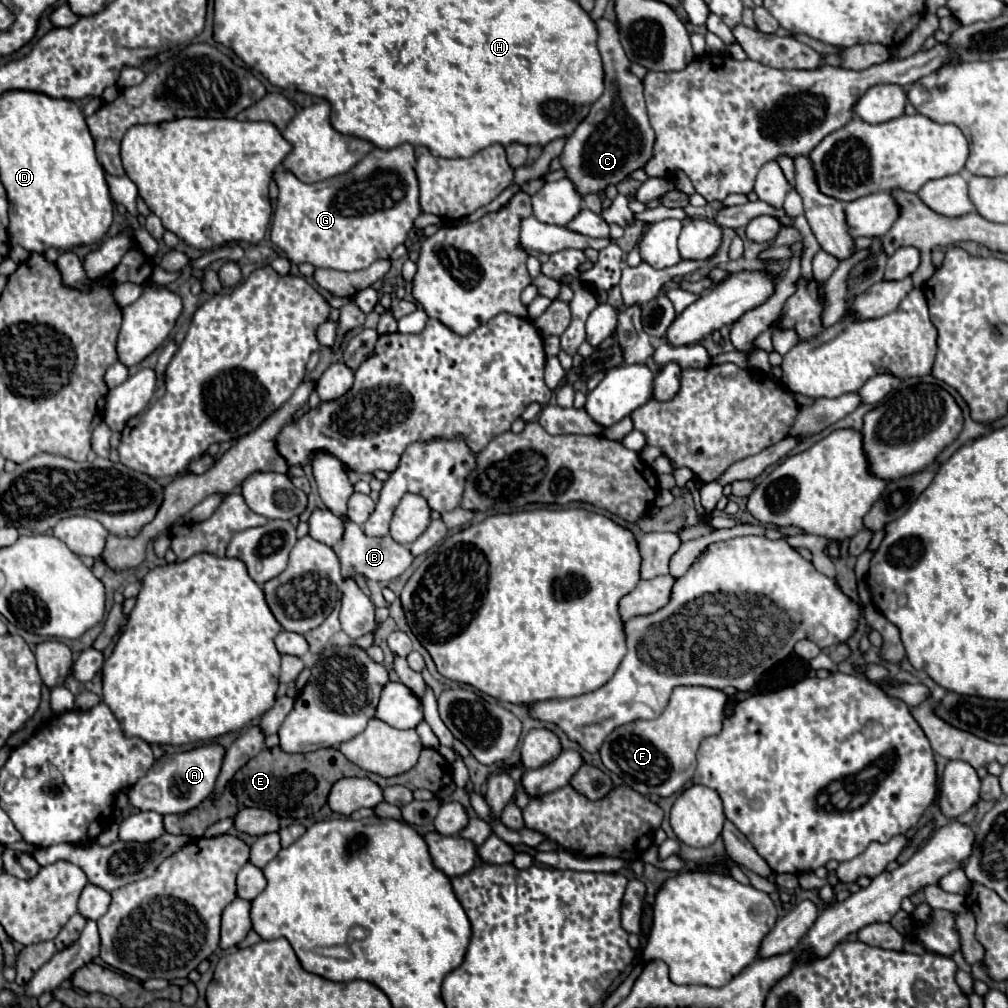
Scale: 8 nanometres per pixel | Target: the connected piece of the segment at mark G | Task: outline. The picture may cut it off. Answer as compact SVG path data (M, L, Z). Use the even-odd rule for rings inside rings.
M410 143L394 149L374 149L368 157L348 173L318 183L302 183L296 175L286 169L274 171L280 195L276 201L272 241L288 255L294 263L312 263L314 267L332 267L340 271L358 271L370 267L374 261L388 259L390 253L406 241L412 221L420 215L418 205L418 181L414 173L414 147Z

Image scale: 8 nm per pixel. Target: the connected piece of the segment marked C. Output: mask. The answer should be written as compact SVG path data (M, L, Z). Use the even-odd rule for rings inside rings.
M598 19L596 29L598 51L604 63L604 93L592 105L588 117L574 129L560 155L562 167L568 171L568 179L576 185L582 197L628 179L634 169L644 167L644 163L652 157L654 145L654 131L646 115L642 81L630 71L630 59L618 41L618 29L614 21L608 19Z

